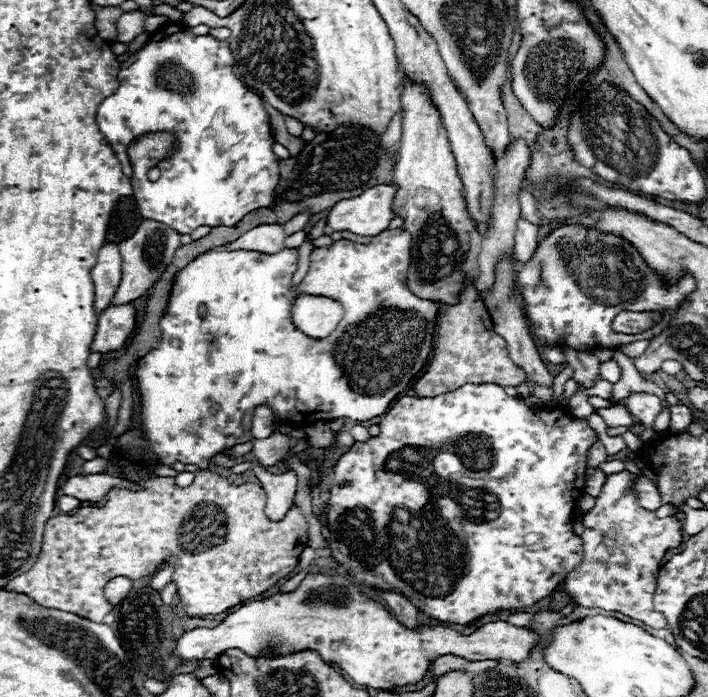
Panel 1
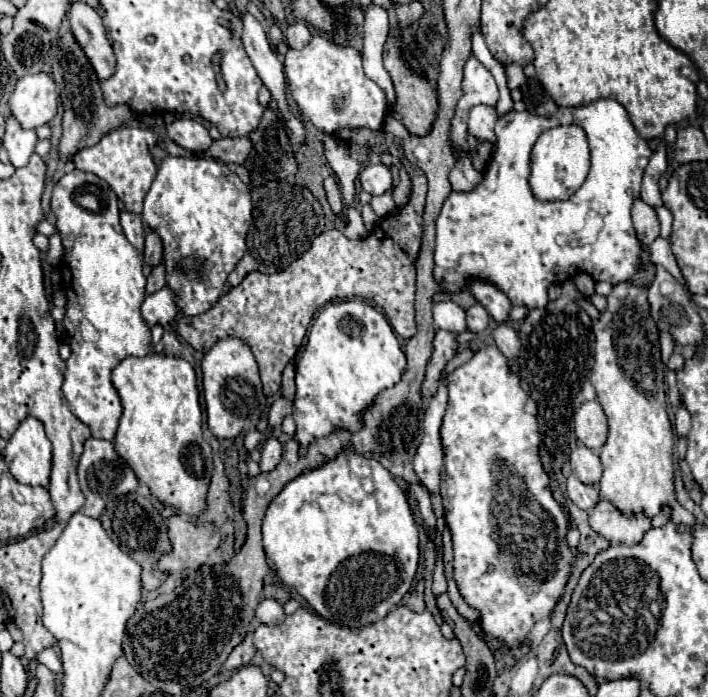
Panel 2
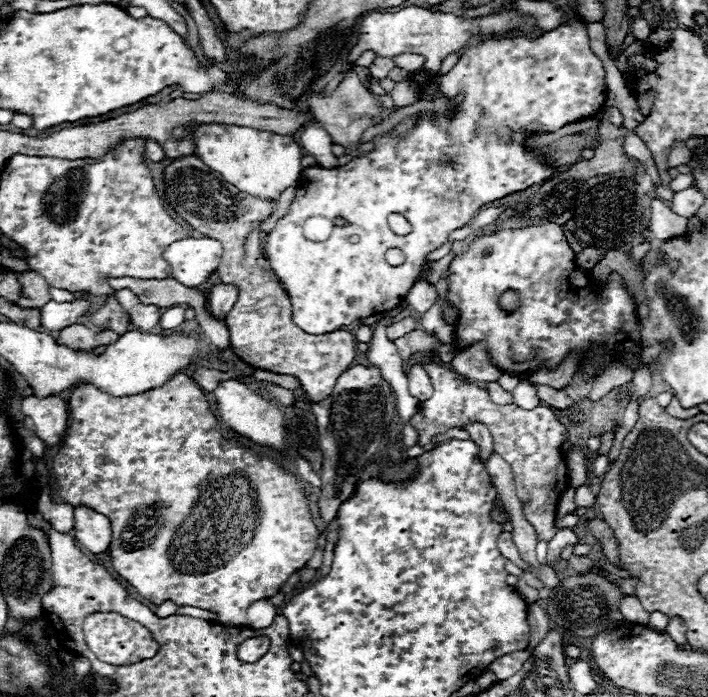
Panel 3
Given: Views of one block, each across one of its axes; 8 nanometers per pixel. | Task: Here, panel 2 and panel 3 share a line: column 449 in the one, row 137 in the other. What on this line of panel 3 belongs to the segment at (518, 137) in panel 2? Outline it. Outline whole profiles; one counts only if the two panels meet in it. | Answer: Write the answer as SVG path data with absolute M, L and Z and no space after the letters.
M200 126L196 130L196 154L212 170L220 172L226 178L226 182L234 184L242 192L260 198L278 198L286 188L296 186L296 180L302 172L302 148L294 142L292 136L280 136L248 126Z

